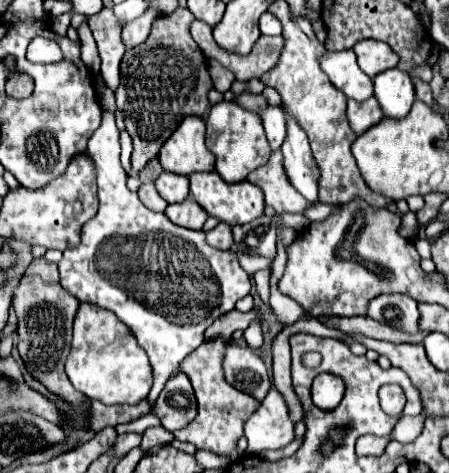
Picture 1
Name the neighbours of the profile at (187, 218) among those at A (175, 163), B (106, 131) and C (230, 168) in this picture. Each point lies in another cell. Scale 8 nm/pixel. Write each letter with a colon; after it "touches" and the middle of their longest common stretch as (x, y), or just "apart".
A: apart
B: touches (178, 224)
C: apart

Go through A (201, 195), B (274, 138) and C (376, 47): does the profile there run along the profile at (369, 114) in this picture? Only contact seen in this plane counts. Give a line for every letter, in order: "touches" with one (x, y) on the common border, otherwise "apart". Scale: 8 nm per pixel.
A: apart
B: apart
C: apart

